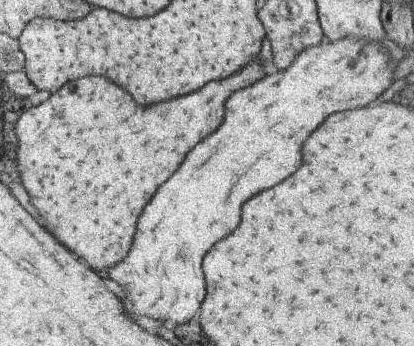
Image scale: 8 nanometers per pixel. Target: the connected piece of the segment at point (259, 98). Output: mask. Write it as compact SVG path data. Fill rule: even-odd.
M325 36L322 37L319 43L315 46L303 49L295 58L294 61L284 69L277 69L272 75L265 75L261 80L257 80L255 84L235 90L227 102L225 102L225 118L223 124L205 140L201 140L197 146L191 148L191 152L185 156L185 160L181 162L181 166L167 178L167 182L153 194L153 198L145 204L145 208L141 210L139 218L137 218L137 232L133 238L133 244L129 248L129 254L117 264L115 270L109 270L109 278L111 280L125 280L125 292L127 292L127 300L129 304L133 304L133 312L143 314L143 316L153 316L155 320L173 320L175 324L185 324L195 310L199 308L201 300L203 300L203 272L201 272L201 258L203 254L209 250L209 246L213 246L215 242L219 242L221 238L225 238L227 234L231 234L235 230L235 226L239 224L239 208L241 204L251 198L253 194L261 192L263 188L273 188L277 182L281 182L285 176L293 174L293 170L297 170L297 166L301 164L301 144L303 140L325 120L325 116L337 111L348 111L355 108L366 107L373 102L375 98L382 94L383 90L392 83L393 70L398 62L391 61L390 56L384 51L384 46L379 41L371 39L356 39L355 37L341 37L334 41L329 41Z

